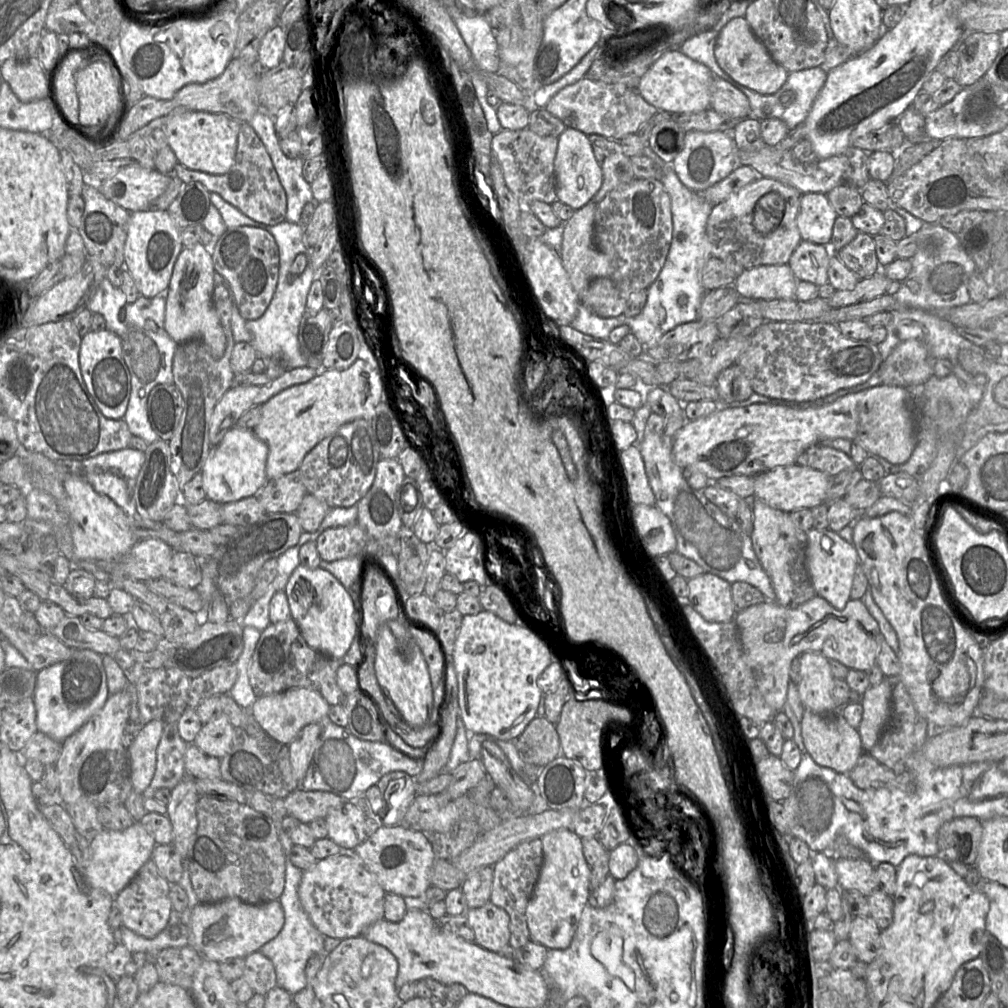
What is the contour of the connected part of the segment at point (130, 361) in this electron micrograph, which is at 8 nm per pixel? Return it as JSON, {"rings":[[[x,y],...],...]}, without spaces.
{"rings":[[[105,277],[87,305],[92,314],[98,313],[104,317],[106,329],[115,333],[121,340],[123,359],[131,375],[131,394],[123,419],[131,434],[144,439],[148,444],[158,440],[148,420],[148,397],[154,386],[174,384],[172,362],[179,346],[164,328],[166,296],[167,290],[164,290],[153,298],[140,295],[134,303],[129,303],[120,287],[113,287]]]}

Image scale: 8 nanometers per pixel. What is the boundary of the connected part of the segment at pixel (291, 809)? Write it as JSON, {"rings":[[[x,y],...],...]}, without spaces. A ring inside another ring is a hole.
{"rings":[[[295,789],[284,798],[287,814],[302,823],[309,824],[317,818],[325,818],[330,809],[342,805],[346,800],[331,792]]]}

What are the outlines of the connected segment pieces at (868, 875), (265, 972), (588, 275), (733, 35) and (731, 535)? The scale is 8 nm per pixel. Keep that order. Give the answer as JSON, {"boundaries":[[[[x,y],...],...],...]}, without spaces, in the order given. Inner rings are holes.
{"boundaries":[[[[834,858],[841,891],[856,890],[868,897],[877,888],[875,864],[868,858]]],[[[259,951],[245,957],[243,978],[254,993],[265,996],[277,986],[276,973],[272,961]]],[[[589,202],[576,210],[572,217],[564,223],[562,245],[559,250],[564,268],[576,293],[581,297],[591,281],[609,277],[617,269],[617,260],[613,255],[606,255],[594,246],[593,231],[596,207],[598,203]]],[[[744,16],[731,19],[722,28],[716,39],[714,55],[720,68],[733,81],[763,95],[777,92],[788,78],[789,72],[773,60]]],[[[644,432],[639,442],[639,449],[644,462],[649,485],[655,497],[655,506],[670,520],[675,537],[676,551],[696,562],[704,572],[714,574],[729,583],[746,582],[762,592],[766,601],[776,601],[776,594],[770,577],[758,560],[749,534],[724,514],[716,505],[711,503],[702,491],[692,489],[683,475],[683,470],[673,460],[672,447],[674,437],[662,433]]]]}

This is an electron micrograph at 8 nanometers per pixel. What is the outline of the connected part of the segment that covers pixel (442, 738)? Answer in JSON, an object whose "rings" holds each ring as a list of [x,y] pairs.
{"rings":[[[446,663],[446,673],[448,673],[451,706],[447,706],[446,709],[443,710],[441,717],[441,734],[436,741],[430,745],[424,758],[421,773],[413,777],[417,795],[421,792],[423,784],[444,770],[456,736],[456,720],[459,717],[459,707],[455,686],[455,680],[457,679],[453,663]]]}

